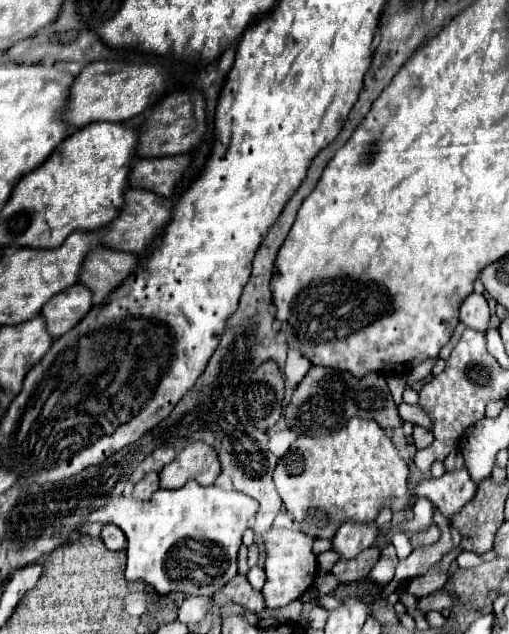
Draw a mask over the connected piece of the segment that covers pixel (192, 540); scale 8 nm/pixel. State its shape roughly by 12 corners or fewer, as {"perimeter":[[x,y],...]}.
{"perimeter":[[201,486],[121,496],[125,578],[213,596],[259,502]]}

